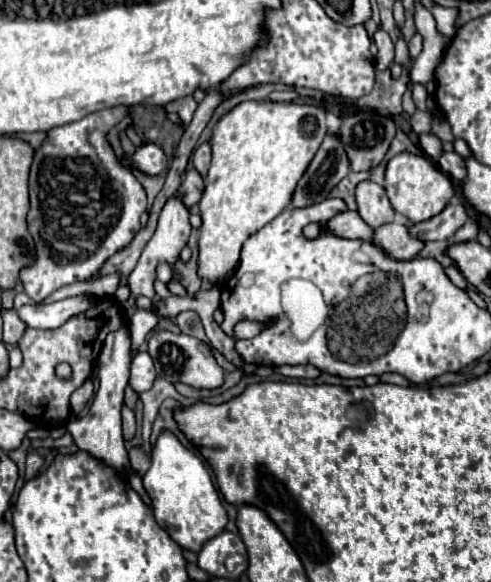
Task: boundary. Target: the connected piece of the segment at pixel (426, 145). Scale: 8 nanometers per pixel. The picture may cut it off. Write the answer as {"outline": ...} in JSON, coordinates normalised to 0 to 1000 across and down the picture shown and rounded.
{"outline":[[[878,229],[853,232],[853,249],[862,253],[862,259],[866,259],[878,273],[890,273],[890,266],[898,263],[898,242],[894,242],[886,232],[878,232]]]}

